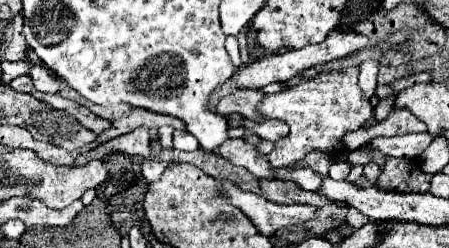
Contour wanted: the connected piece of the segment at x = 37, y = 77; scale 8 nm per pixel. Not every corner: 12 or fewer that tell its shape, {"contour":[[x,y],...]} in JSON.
{"contour":[[35,56],[31,78],[39,92],[57,94],[61,86]]}

